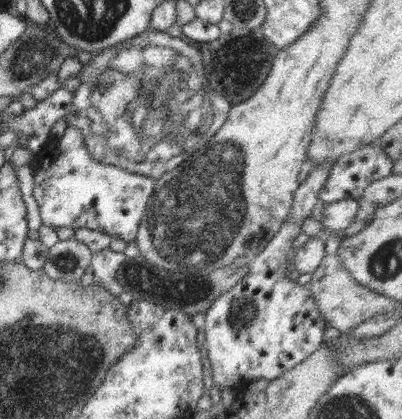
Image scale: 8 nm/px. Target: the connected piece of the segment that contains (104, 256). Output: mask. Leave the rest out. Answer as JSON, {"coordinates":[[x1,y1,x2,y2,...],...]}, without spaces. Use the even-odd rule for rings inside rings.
{"coordinates":[[109,247,95,252,91,258,91,267,95,276,95,282,104,286,111,294,117,297,124,290,116,278,116,272,125,261,125,258,126,255,124,252,115,252]]}

